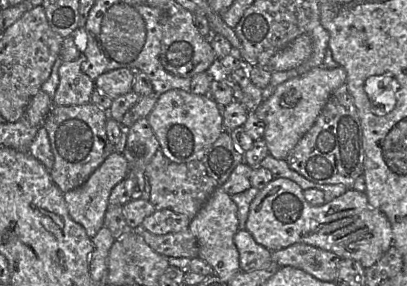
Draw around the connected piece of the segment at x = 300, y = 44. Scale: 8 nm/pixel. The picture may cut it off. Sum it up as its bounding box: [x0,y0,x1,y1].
[266,34,312,72]

